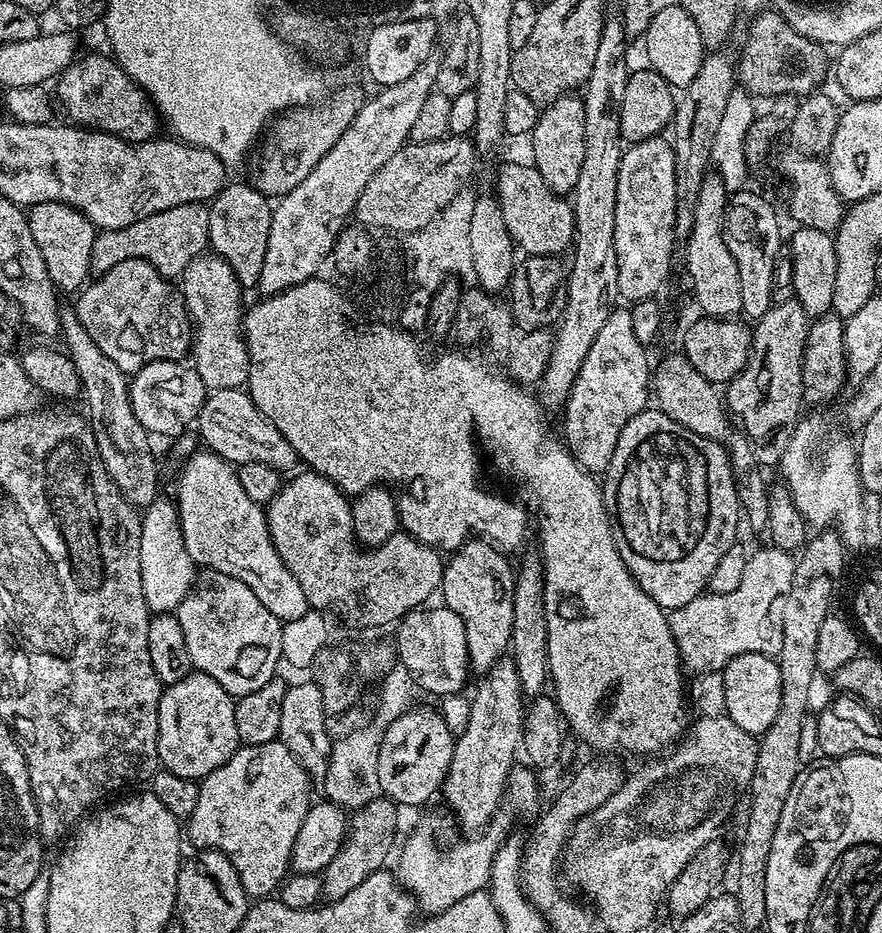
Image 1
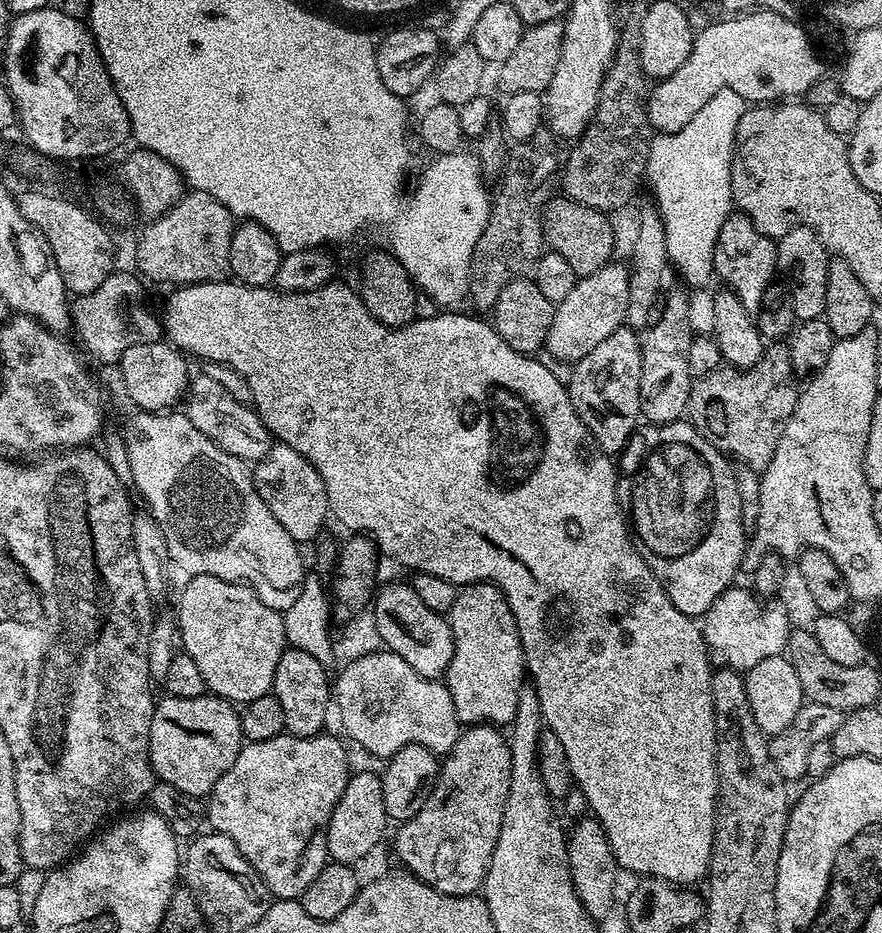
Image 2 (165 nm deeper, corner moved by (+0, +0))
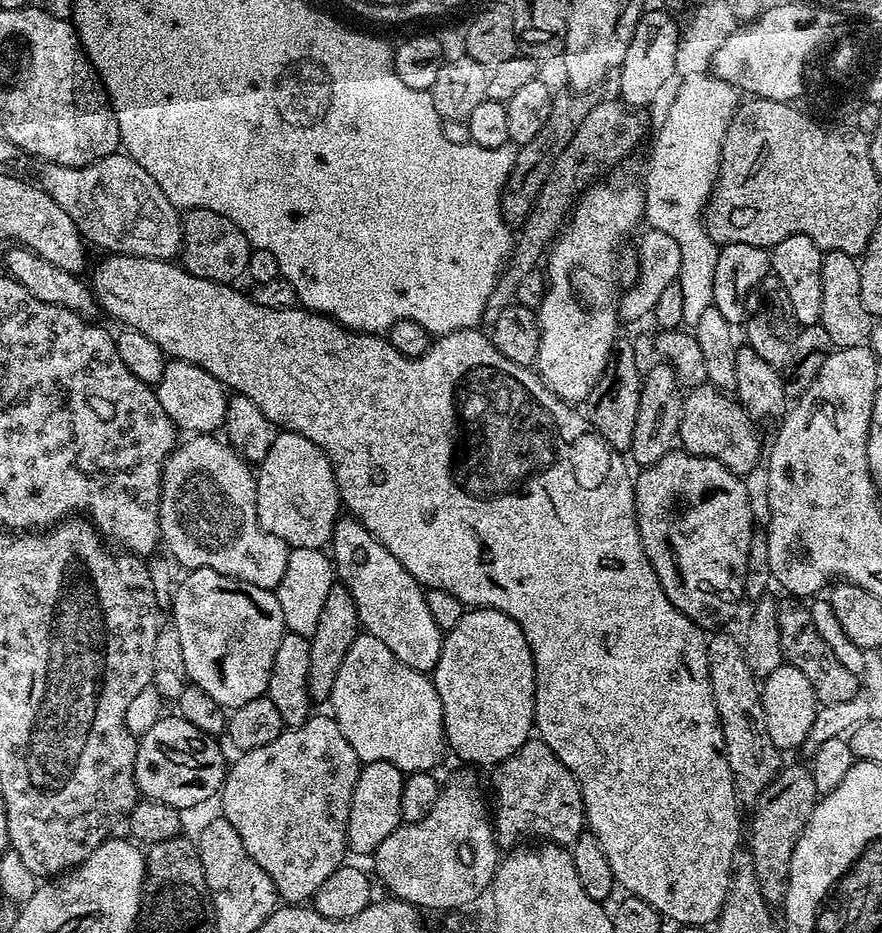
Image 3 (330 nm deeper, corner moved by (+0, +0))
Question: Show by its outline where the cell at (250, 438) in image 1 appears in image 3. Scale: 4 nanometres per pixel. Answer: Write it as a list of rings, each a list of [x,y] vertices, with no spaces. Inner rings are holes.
[[[169,359],[164,365],[164,373],[154,391],[162,410],[172,419],[172,423],[184,434],[212,434],[223,429],[229,393],[220,381],[209,372],[185,360]]]

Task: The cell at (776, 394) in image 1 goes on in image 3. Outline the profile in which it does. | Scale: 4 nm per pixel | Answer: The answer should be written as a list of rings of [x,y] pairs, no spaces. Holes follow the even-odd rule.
[[[700,384],[685,395],[682,422],[680,423],[679,443],[683,451],[692,456],[709,456],[726,466],[734,475],[741,478],[747,477],[747,472],[752,472],[762,464],[762,448],[760,452],[760,432],[757,421],[749,416],[748,411],[741,406],[740,401],[733,398],[727,391],[713,388],[711,384]]]

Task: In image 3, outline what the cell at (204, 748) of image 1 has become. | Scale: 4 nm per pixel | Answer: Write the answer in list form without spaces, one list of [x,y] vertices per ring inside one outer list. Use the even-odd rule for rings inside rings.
[[[178,714],[161,716],[158,722],[154,722],[154,726],[150,726],[150,730],[139,737],[136,746],[136,786],[139,795],[145,800],[157,800],[178,809],[192,807],[215,797],[226,775],[226,760],[224,764],[220,743],[217,737],[198,730],[198,726],[186,722],[186,718]]]

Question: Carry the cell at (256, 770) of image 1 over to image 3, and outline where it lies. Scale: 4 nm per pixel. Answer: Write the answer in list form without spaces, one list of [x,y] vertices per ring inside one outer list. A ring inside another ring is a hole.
[[[313,714],[302,726],[288,728],[281,736],[274,738],[274,742],[269,742],[267,746],[258,746],[258,750],[240,752],[237,757],[233,764],[231,761],[218,793],[223,819],[228,820],[230,826],[234,826],[234,830],[238,830],[238,838],[242,838],[242,846],[246,846],[246,854],[250,854],[250,858],[254,858],[254,862],[258,862],[258,866],[262,866],[262,870],[266,870],[266,874],[274,882],[277,897],[292,906],[303,905],[305,902],[311,901],[312,895],[318,890],[318,886],[322,886],[322,882],[326,882],[326,878],[330,878],[330,874],[334,874],[334,870],[338,870],[341,864],[345,863],[344,852],[349,851],[348,815],[350,814],[350,802],[354,794],[354,786],[358,782],[362,761],[356,757],[354,746],[350,746],[350,742],[346,742],[342,730],[333,717],[328,714],[326,716]]]

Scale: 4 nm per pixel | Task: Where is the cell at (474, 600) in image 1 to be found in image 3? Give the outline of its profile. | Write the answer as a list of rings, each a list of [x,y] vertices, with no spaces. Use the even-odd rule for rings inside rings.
[[[469,607],[443,637],[440,657],[430,679],[436,684],[438,698],[442,698],[447,747],[451,755],[453,752],[465,765],[500,764],[533,735],[536,719],[536,661],[514,618],[493,608]]]

